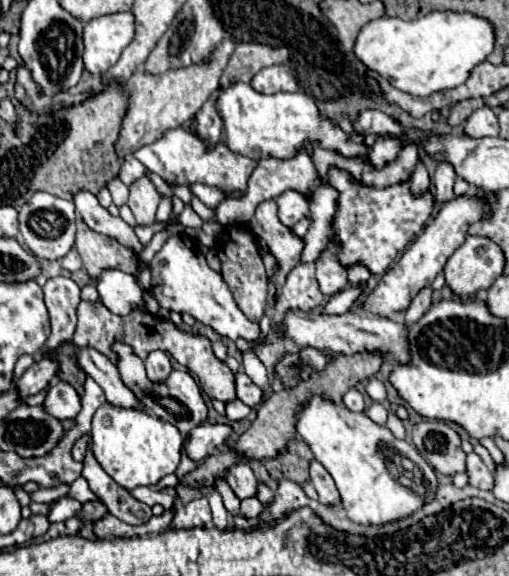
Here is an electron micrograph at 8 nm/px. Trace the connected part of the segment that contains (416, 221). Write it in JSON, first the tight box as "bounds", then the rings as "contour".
{"bounds":[328,168,434,274],"contour":[[[332,168],[328,176],[328,182],[340,192],[338,210],[332,222],[334,238],[340,244],[340,262],[344,266],[362,262],[372,274],[384,274],[396,256],[402,254],[404,248],[424,230],[434,208],[432,194],[426,192],[414,196],[410,192],[410,182],[376,190],[350,180],[350,174],[338,168]]]}

